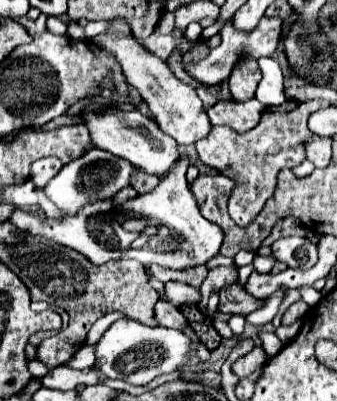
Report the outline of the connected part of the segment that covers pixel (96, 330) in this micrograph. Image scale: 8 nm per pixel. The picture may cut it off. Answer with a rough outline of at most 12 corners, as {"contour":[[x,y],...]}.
{"contour":[[112,312],[98,319],[88,332],[86,344],[96,344],[110,324],[124,316]]}

